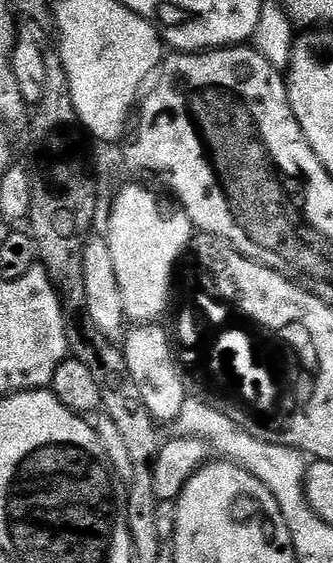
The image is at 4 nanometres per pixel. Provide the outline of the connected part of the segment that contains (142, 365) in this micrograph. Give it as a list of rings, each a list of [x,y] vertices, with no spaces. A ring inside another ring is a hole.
[[[137,324],[132,329],[124,335],[126,338],[125,342],[123,341],[127,368],[131,371],[135,385],[139,387],[139,393],[147,403],[153,419],[158,424],[176,423],[179,412],[183,410],[187,393],[184,388],[183,370],[177,367],[177,362],[173,359],[169,334],[161,324]]]

